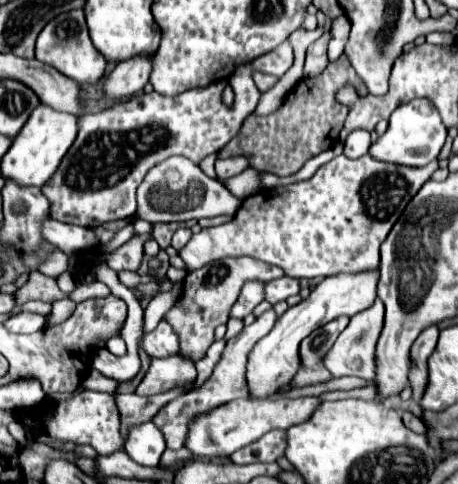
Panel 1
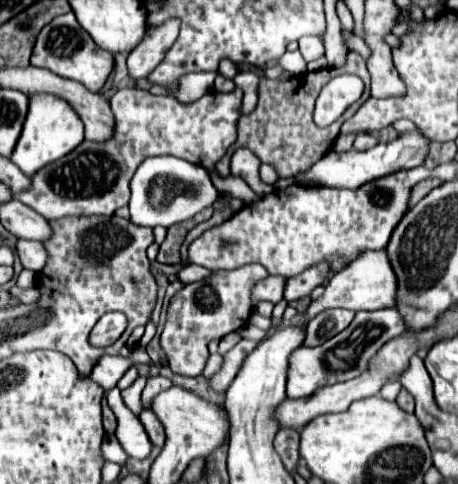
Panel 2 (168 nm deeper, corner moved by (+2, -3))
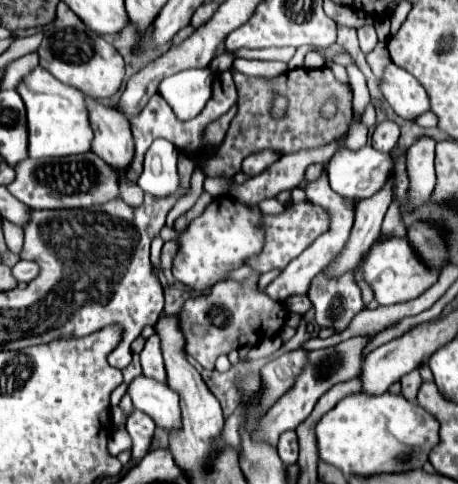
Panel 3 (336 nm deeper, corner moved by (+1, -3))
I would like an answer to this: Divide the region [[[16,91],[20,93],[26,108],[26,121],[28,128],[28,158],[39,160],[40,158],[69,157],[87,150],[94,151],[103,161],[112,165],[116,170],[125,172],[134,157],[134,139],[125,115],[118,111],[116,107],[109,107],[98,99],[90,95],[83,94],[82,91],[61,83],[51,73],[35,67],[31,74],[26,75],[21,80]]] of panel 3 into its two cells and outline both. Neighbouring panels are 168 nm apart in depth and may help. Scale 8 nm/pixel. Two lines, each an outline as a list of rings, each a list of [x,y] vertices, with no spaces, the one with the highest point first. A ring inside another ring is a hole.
[[[35,67],[31,74],[26,75],[21,80],[16,91],[20,93],[26,108],[26,121],[28,128],[28,158],[39,160],[40,158],[69,157],[79,153],[85,153],[90,150],[94,133],[89,124],[88,112],[85,106],[84,94],[82,91],[61,83],[51,73]]]
[[[84,94],[89,124],[94,133],[90,151],[125,172],[134,157],[134,139],[125,115],[98,99]]]

